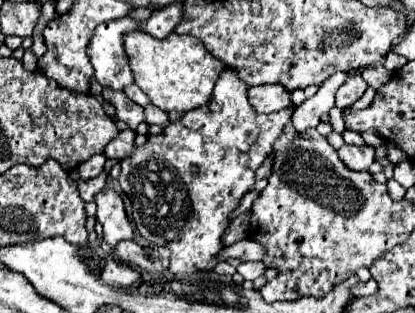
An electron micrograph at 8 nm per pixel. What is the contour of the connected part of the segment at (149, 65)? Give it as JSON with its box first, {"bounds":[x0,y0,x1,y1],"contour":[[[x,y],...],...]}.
{"bounds":[124,30,226,114],"contour":[[[136,30],[124,36],[124,48],[130,58],[136,84],[144,90],[154,106],[166,112],[186,114],[188,110],[208,104],[218,76],[226,70],[226,64],[212,58],[212,54],[204,50],[204,44],[194,36],[180,36],[172,32],[168,38],[158,40]]]}

